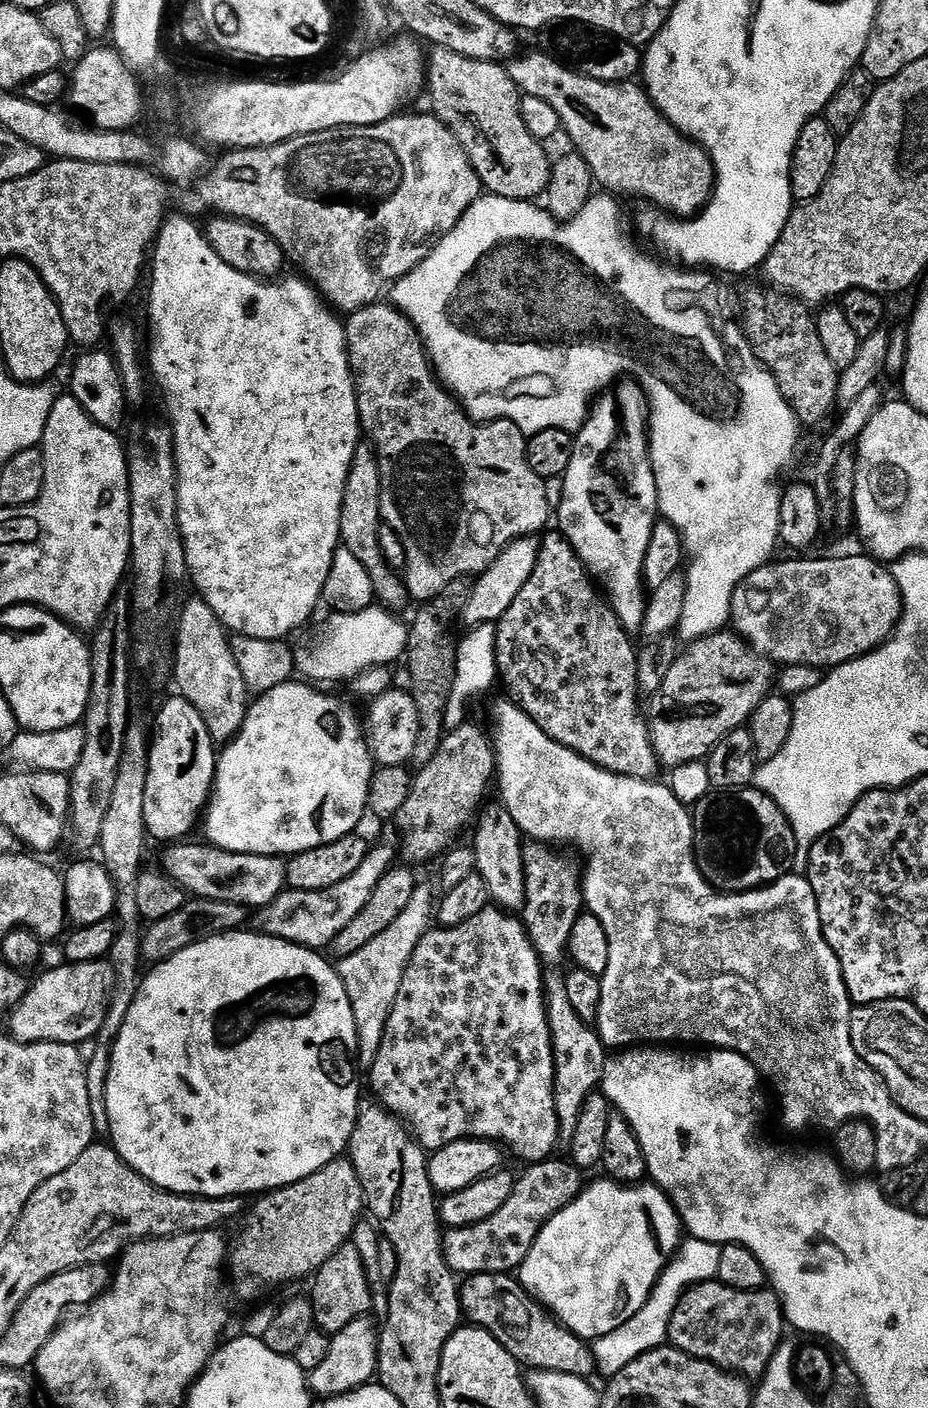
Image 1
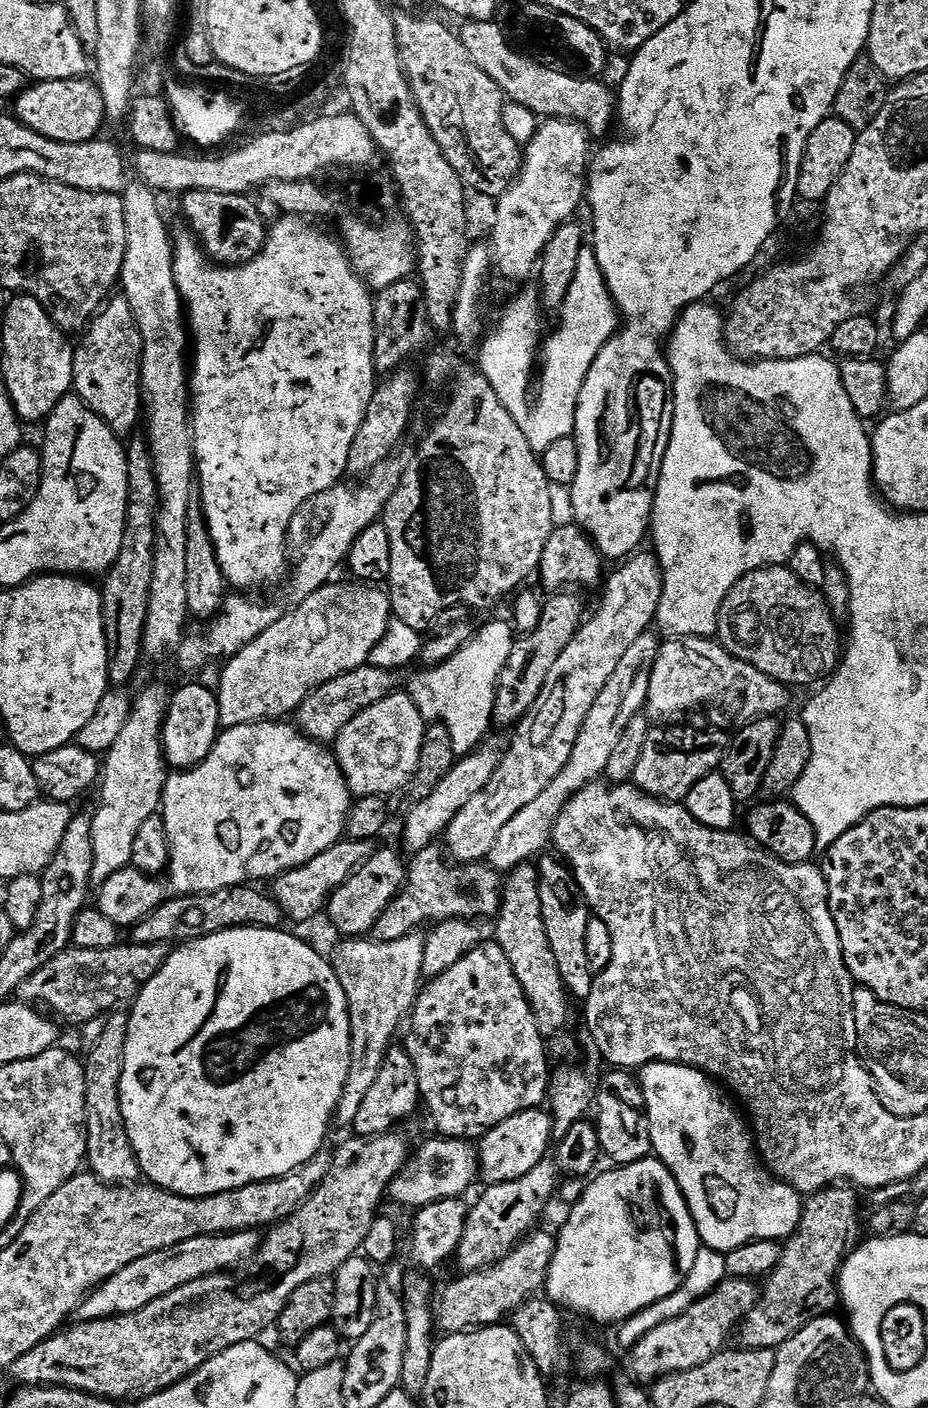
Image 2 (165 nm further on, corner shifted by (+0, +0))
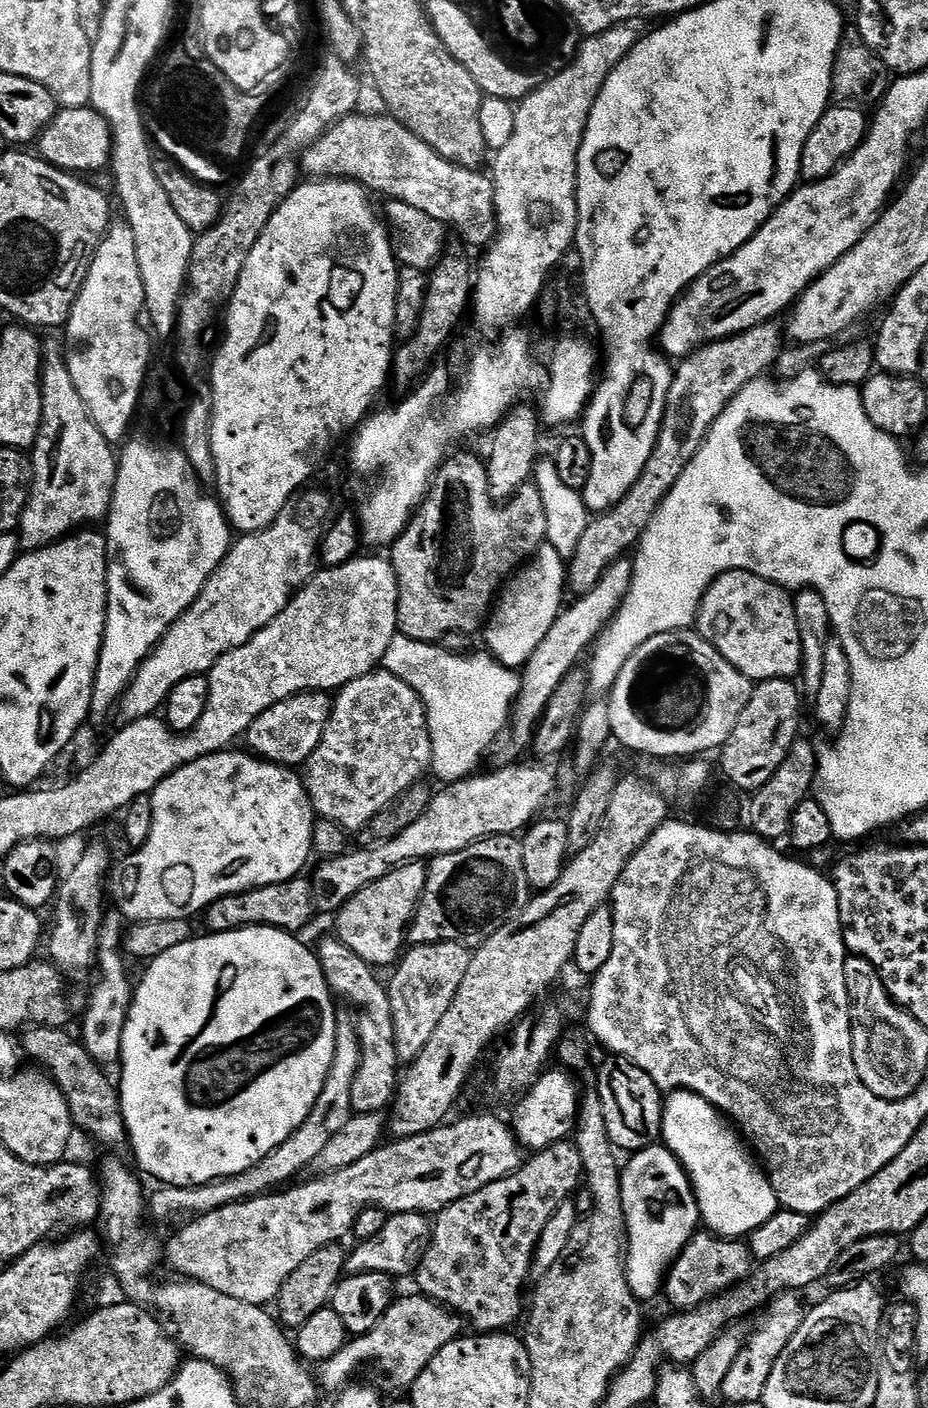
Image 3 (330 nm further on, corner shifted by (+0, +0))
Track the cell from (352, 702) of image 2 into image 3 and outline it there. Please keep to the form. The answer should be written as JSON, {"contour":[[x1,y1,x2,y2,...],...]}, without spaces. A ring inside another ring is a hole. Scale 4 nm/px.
{"contour":[[300,692,297,696,274,702,270,710,262,710,254,722,250,722,242,740,253,756,267,760,269,764,283,764,293,770,307,765,308,759,318,750,318,742,332,713,333,697,327,692],[300,764,300,765,299,765]]}

